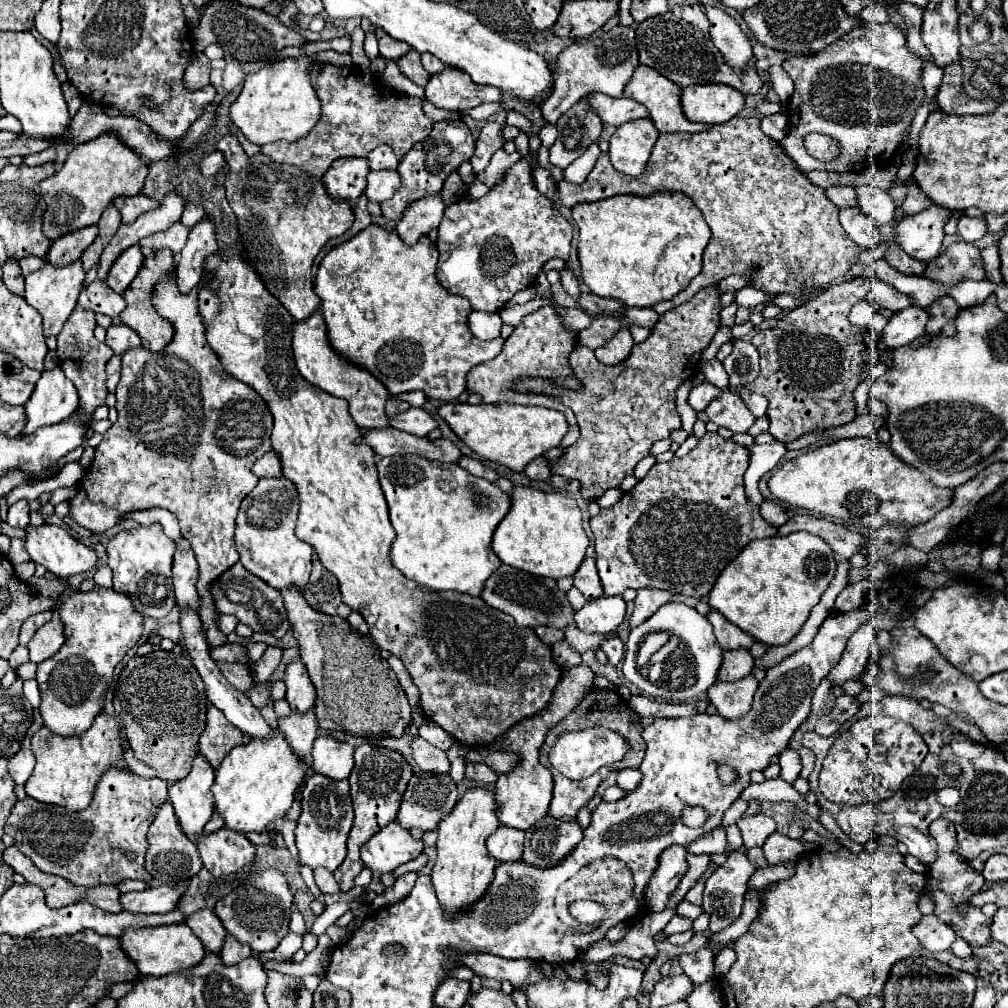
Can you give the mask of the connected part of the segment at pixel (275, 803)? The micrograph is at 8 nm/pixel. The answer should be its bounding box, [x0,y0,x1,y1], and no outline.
[212,728,304,832]

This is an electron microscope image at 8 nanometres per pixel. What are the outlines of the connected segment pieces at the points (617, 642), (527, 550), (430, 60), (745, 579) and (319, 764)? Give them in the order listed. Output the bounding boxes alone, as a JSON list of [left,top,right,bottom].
[[600,636,624,666],[492,486,590,580],[422,54,446,74],[708,532,836,646],[312,736,354,780]]

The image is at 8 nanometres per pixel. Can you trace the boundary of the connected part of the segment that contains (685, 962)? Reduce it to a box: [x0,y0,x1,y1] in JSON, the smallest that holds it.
[678,946,714,986]

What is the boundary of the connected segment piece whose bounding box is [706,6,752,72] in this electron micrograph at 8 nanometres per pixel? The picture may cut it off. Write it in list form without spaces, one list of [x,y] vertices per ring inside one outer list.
[[[706,6],[706,16],[710,20],[710,36],[714,46],[720,48],[732,68],[744,72],[748,60],[752,58],[752,46],[748,36],[740,30],[738,22],[732,16],[716,6]]]

